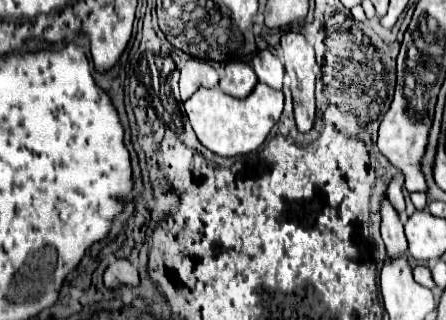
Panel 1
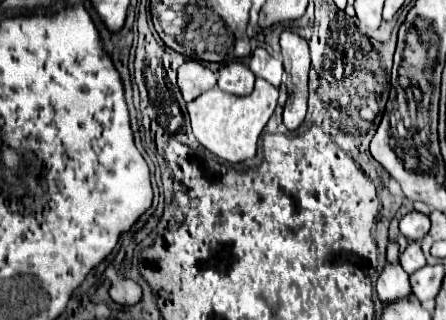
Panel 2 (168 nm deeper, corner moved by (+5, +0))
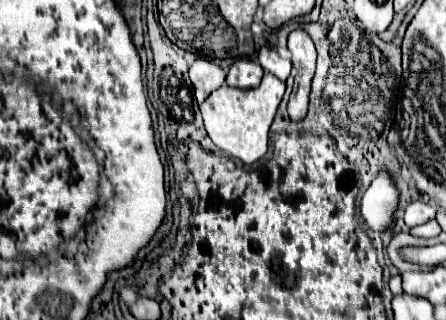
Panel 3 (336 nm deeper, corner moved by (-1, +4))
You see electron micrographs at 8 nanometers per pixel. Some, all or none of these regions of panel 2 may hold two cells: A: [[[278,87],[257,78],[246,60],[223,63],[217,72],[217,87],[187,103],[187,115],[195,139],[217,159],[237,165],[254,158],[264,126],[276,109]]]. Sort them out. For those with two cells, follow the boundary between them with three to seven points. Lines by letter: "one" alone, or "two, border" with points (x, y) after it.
A: two, border (257, 78), (254, 81), (252, 90), (245, 95), (228, 93), (216, 87)

